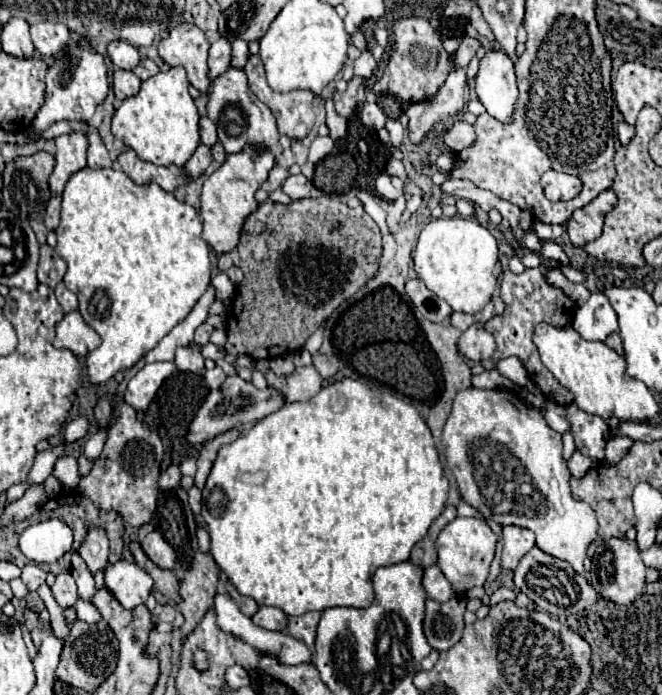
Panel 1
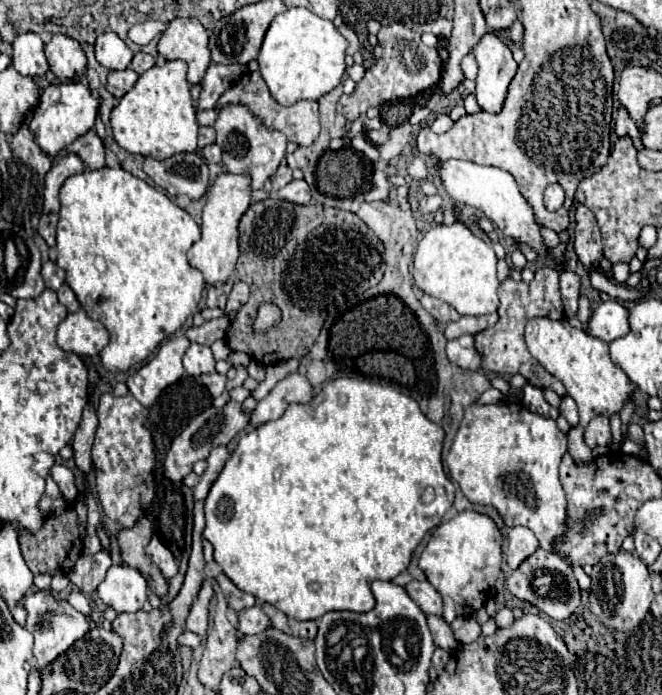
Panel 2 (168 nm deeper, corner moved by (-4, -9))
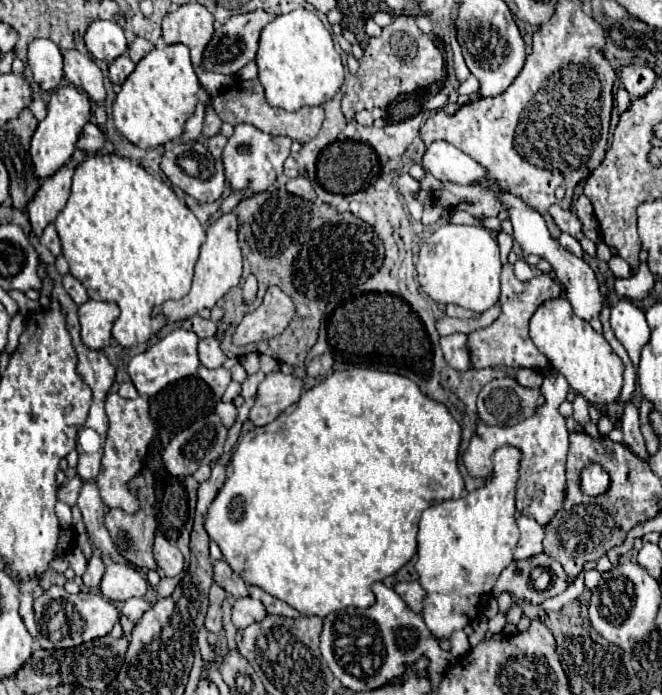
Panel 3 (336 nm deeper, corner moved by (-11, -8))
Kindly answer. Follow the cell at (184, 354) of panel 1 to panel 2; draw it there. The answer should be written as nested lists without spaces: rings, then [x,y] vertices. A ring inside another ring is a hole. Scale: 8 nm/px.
[[[193,343],[183,357],[183,367],[185,367],[187,375],[193,375],[193,377],[199,377],[203,373],[213,373],[215,371],[215,359],[213,359],[211,349],[205,345]]]

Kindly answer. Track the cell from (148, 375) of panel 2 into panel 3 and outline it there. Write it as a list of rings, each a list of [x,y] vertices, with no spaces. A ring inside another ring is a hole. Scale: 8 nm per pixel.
[[[176,328],[170,334],[166,334],[164,338],[160,338],[156,344],[152,344],[146,352],[136,354],[128,364],[128,374],[130,374],[136,390],[144,396],[154,396],[166,384],[196,374],[196,370],[200,366],[196,348],[198,348],[196,334],[192,334],[190,330],[184,330],[184,328]]]

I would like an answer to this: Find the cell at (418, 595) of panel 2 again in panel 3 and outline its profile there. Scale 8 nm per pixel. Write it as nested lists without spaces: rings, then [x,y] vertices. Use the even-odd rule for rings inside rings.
[[[396,582],[394,584],[394,592],[406,602],[406,606],[412,612],[422,612],[422,600],[426,596],[426,592],[422,590],[422,586],[418,582]]]

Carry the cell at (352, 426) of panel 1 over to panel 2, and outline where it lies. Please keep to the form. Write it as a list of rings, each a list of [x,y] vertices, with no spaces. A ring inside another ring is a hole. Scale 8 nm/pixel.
[[[341,377],[323,385],[323,389],[305,405],[289,405],[281,419],[269,421],[245,433],[239,439],[239,445],[227,459],[221,475],[213,483],[207,499],[205,499],[205,531],[203,537],[215,549],[215,561],[223,567],[223,573],[245,593],[253,595],[257,603],[277,605],[291,619],[321,619],[329,611],[355,611],[367,613],[375,607],[375,597],[371,593],[371,583],[375,579],[393,579],[403,573],[411,561],[413,551],[421,543],[427,531],[441,523],[445,511],[453,505],[455,487],[447,479],[441,465],[441,449],[443,449],[445,431],[431,423],[419,409],[419,404],[410,392],[400,387],[381,385],[367,379],[351,379]]]

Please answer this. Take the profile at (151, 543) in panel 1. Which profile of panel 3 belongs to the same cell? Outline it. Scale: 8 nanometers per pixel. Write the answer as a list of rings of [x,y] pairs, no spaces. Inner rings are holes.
[[[162,534],[154,540],[154,558],[164,576],[178,576],[184,572],[184,558],[176,544],[166,540]]]

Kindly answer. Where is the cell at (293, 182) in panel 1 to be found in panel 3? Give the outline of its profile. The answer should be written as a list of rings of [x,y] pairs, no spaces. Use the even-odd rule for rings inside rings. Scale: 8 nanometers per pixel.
[[[298,176],[298,178],[290,180],[286,184],[286,190],[300,196],[300,198],[304,198],[304,200],[316,200],[316,192],[314,192],[313,184],[308,178]]]

